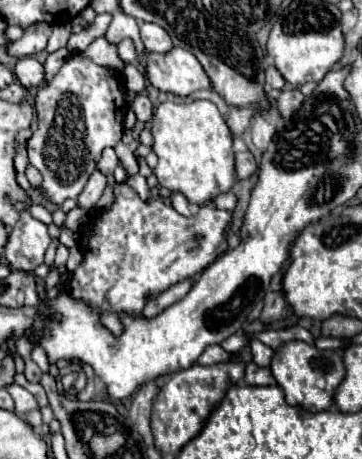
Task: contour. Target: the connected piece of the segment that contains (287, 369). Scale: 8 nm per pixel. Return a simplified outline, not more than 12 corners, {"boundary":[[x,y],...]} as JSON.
{"boundary":[[288,342],[270,366],[290,406],[330,410],[340,350]]}

